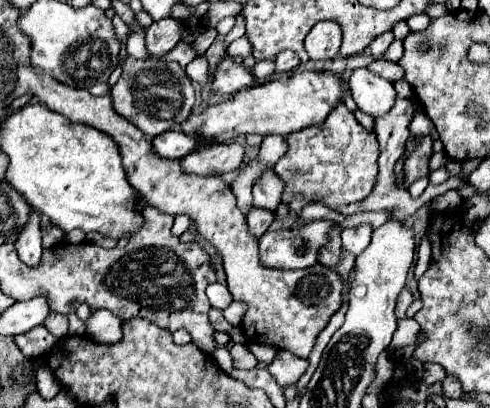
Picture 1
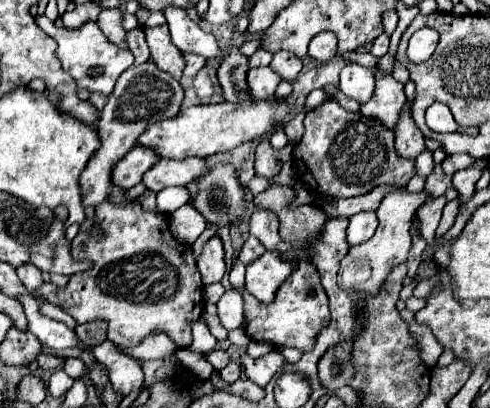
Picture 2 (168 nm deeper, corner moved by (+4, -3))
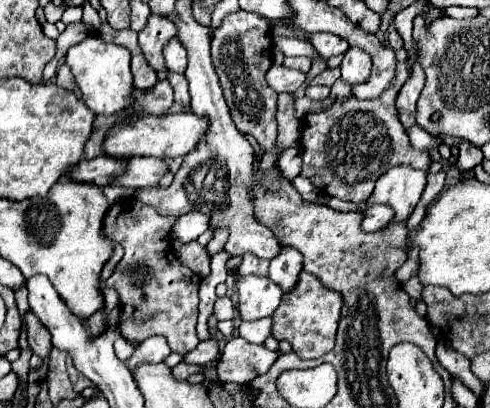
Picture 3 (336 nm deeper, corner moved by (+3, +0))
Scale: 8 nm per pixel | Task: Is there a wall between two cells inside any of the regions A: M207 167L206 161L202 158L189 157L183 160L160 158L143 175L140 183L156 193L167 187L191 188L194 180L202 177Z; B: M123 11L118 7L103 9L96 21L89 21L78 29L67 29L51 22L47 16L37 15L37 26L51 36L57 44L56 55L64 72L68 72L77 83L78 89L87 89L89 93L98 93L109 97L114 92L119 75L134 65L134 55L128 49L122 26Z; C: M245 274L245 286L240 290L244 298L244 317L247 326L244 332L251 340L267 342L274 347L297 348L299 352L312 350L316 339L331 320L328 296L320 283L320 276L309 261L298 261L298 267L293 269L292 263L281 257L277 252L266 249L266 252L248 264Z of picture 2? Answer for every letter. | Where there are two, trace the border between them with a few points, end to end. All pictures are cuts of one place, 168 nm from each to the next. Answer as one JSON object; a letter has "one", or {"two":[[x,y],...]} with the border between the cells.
{"A":"one","B":{"two":[[96,21],[98,29],[111,42],[127,48]]},"C":{"two":[[293,269],[278,287],[274,299],[268,304],[262,303],[243,288]]}}

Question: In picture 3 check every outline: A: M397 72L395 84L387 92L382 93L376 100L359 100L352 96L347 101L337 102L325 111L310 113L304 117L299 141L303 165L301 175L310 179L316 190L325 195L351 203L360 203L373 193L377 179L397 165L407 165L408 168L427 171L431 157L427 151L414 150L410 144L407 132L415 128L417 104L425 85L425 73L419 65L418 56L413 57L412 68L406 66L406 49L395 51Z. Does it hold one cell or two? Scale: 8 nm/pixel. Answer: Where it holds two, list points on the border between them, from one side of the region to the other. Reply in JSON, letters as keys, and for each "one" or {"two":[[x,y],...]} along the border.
{"A":{"two":[[410,70],[409,75],[394,99],[399,122],[408,130]]}}

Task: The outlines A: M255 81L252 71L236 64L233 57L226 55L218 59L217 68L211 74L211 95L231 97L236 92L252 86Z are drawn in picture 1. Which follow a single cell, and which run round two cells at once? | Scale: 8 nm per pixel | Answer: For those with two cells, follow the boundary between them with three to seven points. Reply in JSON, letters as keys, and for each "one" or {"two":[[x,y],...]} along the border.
{"A":"one"}

